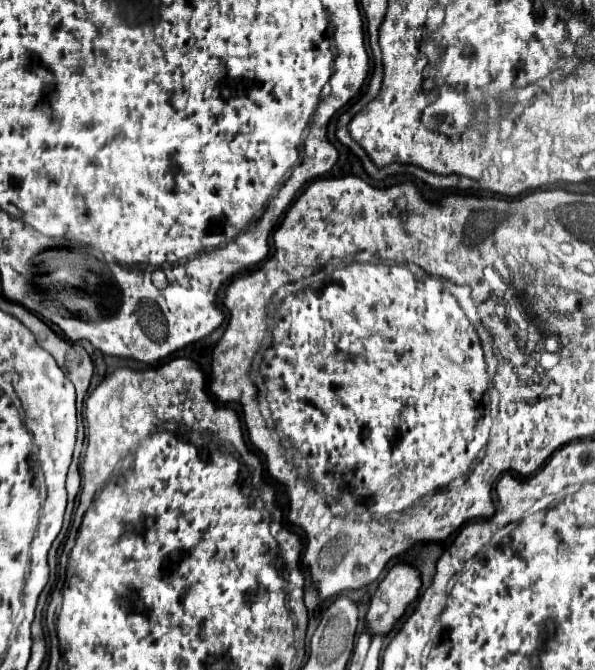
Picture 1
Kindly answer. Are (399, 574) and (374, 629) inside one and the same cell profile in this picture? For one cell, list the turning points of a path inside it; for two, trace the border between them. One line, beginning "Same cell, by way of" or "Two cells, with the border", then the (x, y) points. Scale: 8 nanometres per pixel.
Same cell, by way of (389, 613)

